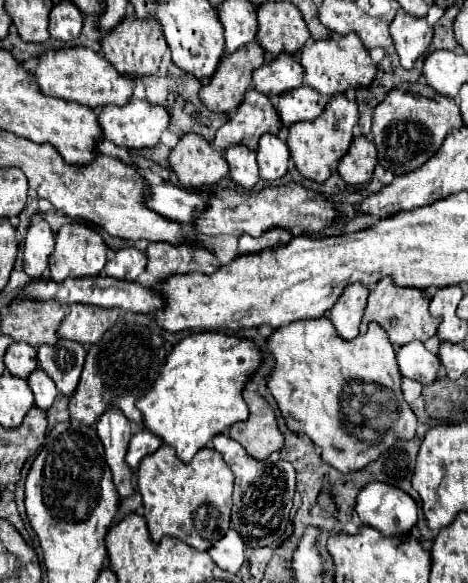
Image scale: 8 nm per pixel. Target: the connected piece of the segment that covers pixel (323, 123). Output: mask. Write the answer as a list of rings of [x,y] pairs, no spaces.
[[[338,93],[330,99],[324,113],[320,117],[316,117],[314,121],[302,121],[302,123],[290,125],[286,145],[290,149],[290,157],[296,165],[296,169],[306,179],[312,179],[316,183],[324,183],[330,177],[336,163],[348,151],[348,147],[352,143],[352,137],[354,137],[354,125],[356,123],[358,123],[358,105],[356,105],[356,101],[348,101],[346,95]]]

